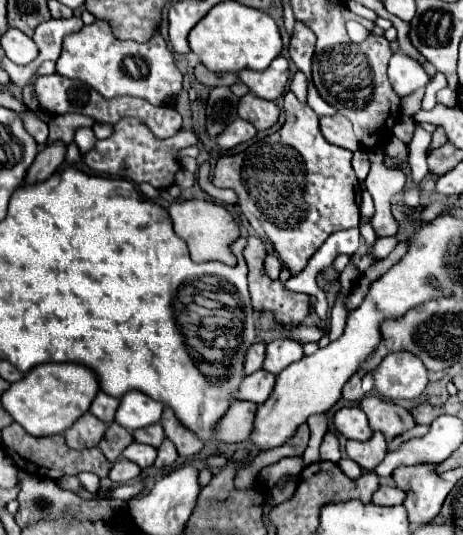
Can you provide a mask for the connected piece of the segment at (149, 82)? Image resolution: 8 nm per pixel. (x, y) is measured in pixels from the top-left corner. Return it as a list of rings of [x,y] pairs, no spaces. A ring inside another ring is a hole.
[[[95,20],[95,24],[83,26],[79,32],[69,34],[63,40],[57,74],[89,84],[103,98],[137,96],[149,100],[153,106],[167,106],[171,98],[179,96],[183,84],[183,74],[175,66],[173,52],[161,34],[153,34],[145,44],[131,40],[123,42],[111,34],[109,24],[103,20]]]

